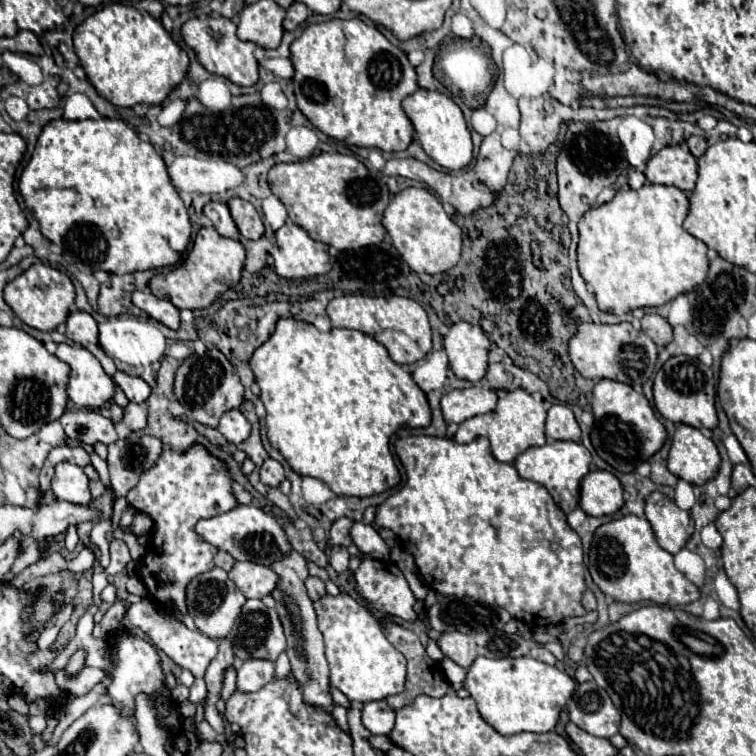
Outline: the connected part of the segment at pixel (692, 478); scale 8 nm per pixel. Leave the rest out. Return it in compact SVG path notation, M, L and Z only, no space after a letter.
M680 424L674 432L668 452L668 470L690 482L706 484L720 468L720 456L716 444L706 438L698 428Z

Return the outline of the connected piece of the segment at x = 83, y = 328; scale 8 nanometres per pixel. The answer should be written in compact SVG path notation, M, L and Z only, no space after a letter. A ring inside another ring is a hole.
M78 310L78 312L72 312L72 314L70 314L68 320L66 320L66 336L68 336L72 342L88 348L88 350L102 362L104 371L110 377L113 377L117 368L112 358L108 358L108 356L102 352L102 348L98 346L98 326L96 326L96 320L94 320L88 312L80 312L80 310Z

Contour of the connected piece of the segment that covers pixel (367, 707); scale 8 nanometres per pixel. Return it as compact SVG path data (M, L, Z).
M384 700L378 702L364 702L362 706L362 724L370 734L390 734L394 726L394 710L384 706Z

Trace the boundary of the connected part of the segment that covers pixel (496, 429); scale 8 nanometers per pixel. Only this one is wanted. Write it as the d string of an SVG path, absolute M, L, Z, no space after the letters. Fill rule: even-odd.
M514 388L512 392L506 392L504 398L498 400L496 410L462 422L458 432L454 434L454 440L460 444L466 444L466 442L472 442L476 436L484 436L484 432L486 432L494 458L500 462L512 464L516 460L516 456L522 454L526 448L546 444L544 420L546 420L546 410L524 388Z

